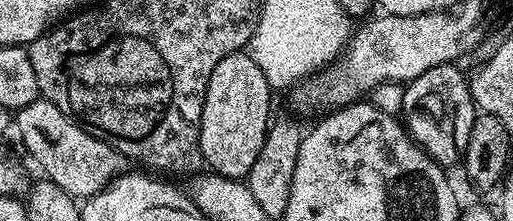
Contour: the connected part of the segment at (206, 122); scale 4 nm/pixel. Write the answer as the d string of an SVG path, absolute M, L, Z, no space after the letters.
M244 50L231 53L215 65L203 101L203 117L199 129L199 145L204 166L210 172L228 179L244 180L263 149L269 131L269 94L271 88L263 69Z

